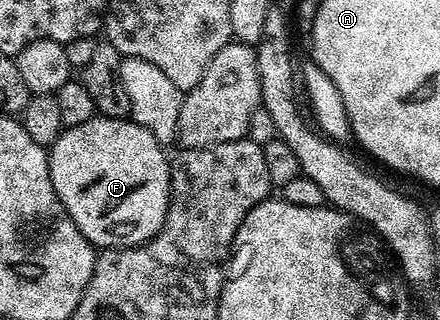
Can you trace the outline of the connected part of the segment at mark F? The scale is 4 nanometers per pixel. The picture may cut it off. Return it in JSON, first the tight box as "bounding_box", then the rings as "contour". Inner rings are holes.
{"bounding_box":[47,114,171,250],"contour":[[[98,114],[92,116],[87,122],[83,122],[83,126],[65,128],[55,138],[53,144],[49,145],[47,151],[49,154],[51,186],[55,186],[55,194],[61,205],[67,210],[71,222],[75,222],[75,226],[83,234],[83,238],[87,238],[90,244],[101,250],[107,248],[138,248],[140,244],[145,244],[157,237],[163,222],[167,218],[167,210],[169,209],[169,165],[171,160],[168,155],[165,157],[166,149],[157,141],[155,134],[151,134],[151,130],[139,126],[132,118],[116,120],[110,116]]]}

